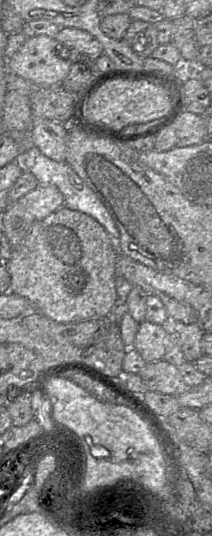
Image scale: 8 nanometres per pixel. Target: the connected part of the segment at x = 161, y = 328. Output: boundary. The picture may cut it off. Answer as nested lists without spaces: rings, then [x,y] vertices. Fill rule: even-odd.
[[[145,320],[139,323],[132,348],[141,355],[146,363],[163,360],[167,333],[168,325],[154,324]]]

